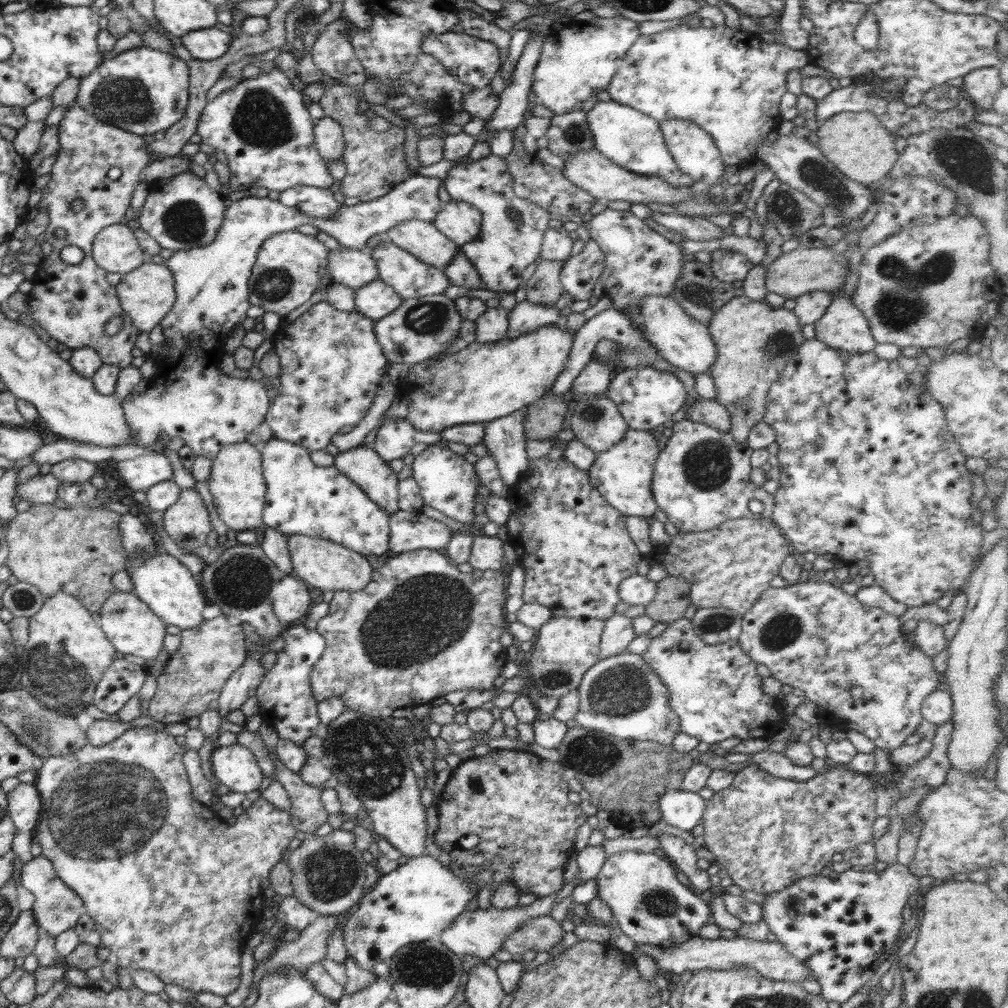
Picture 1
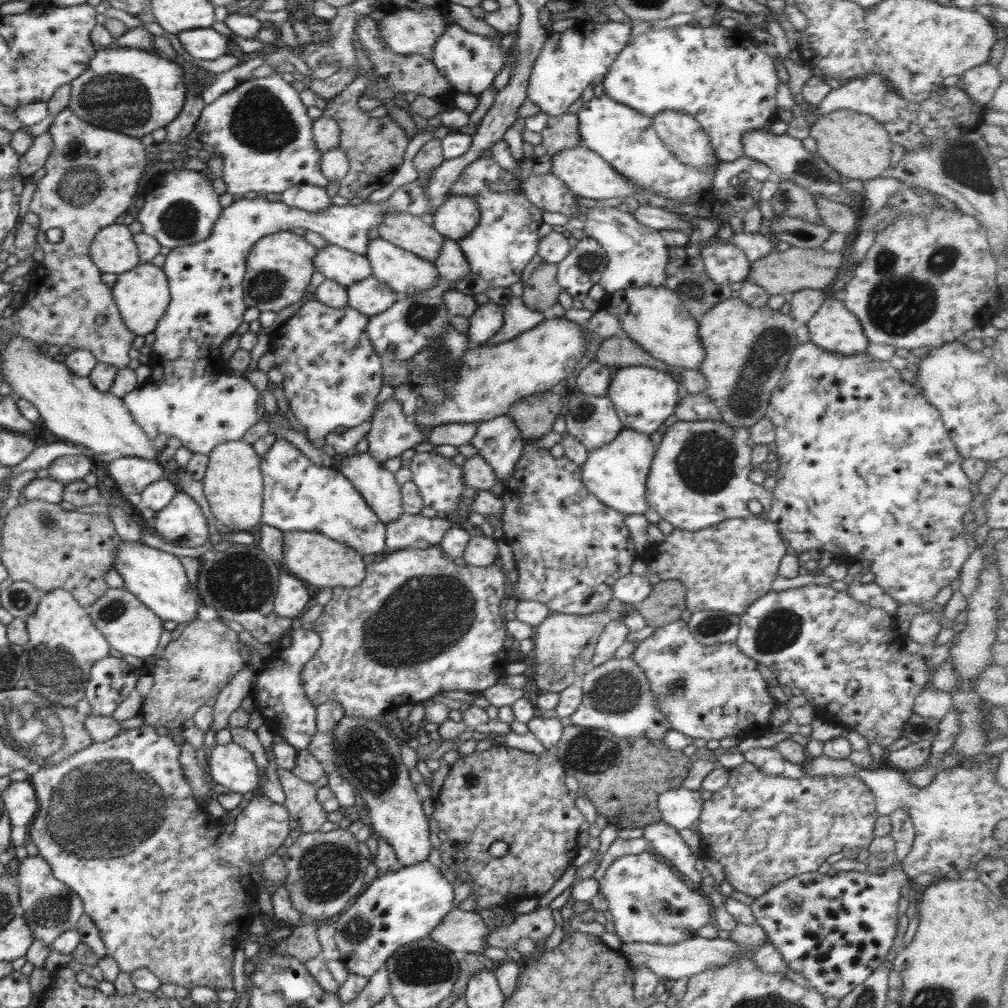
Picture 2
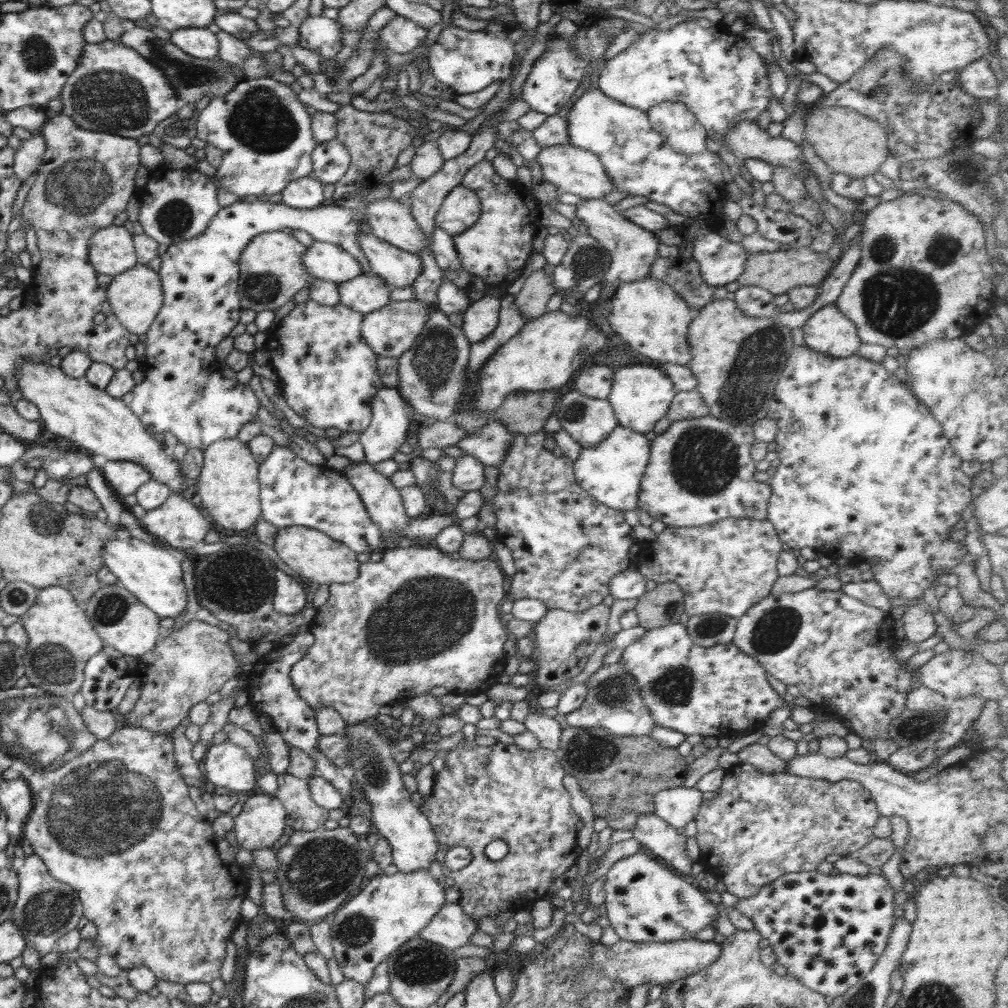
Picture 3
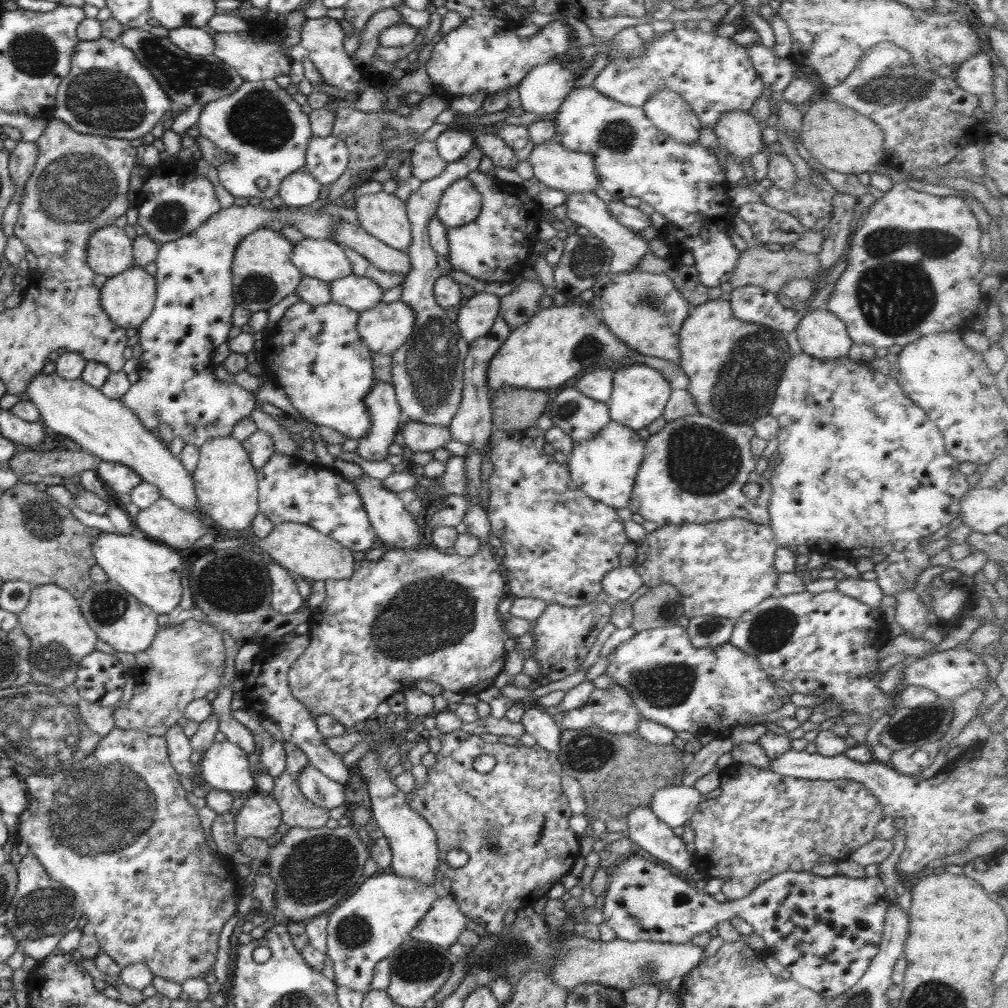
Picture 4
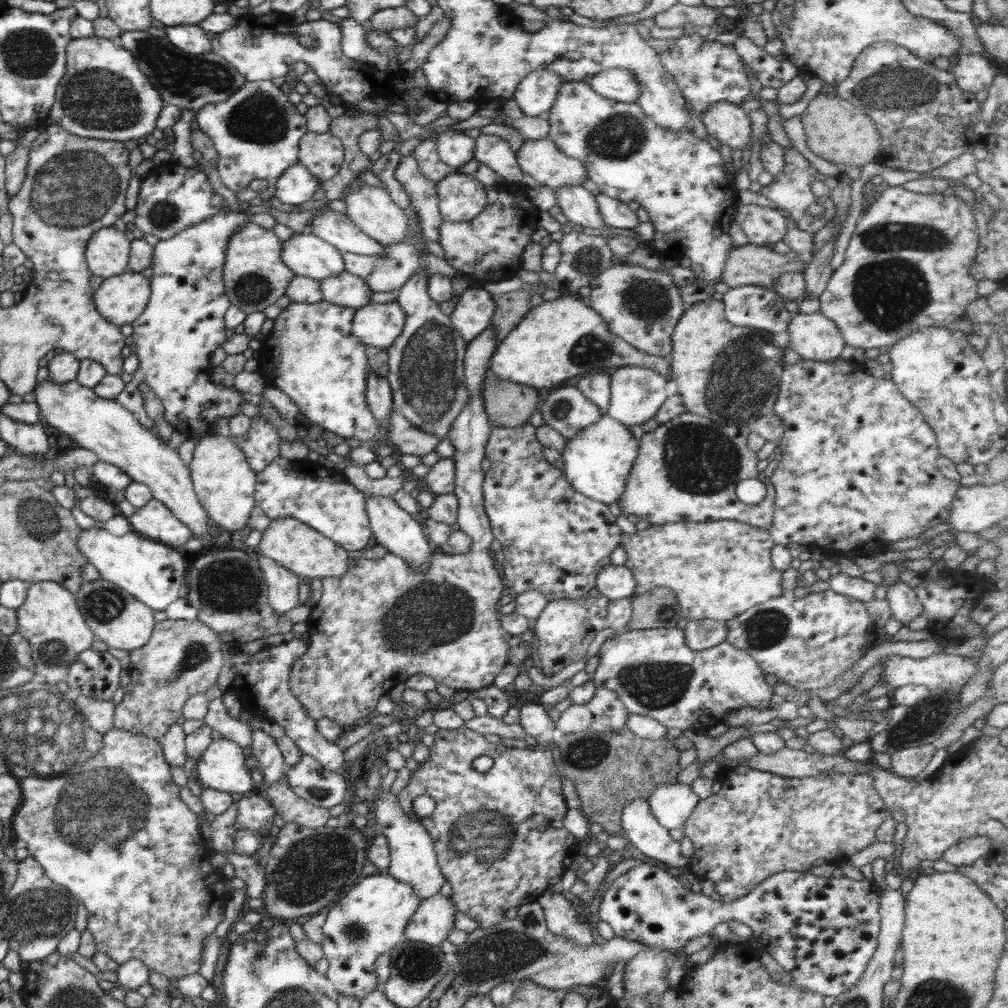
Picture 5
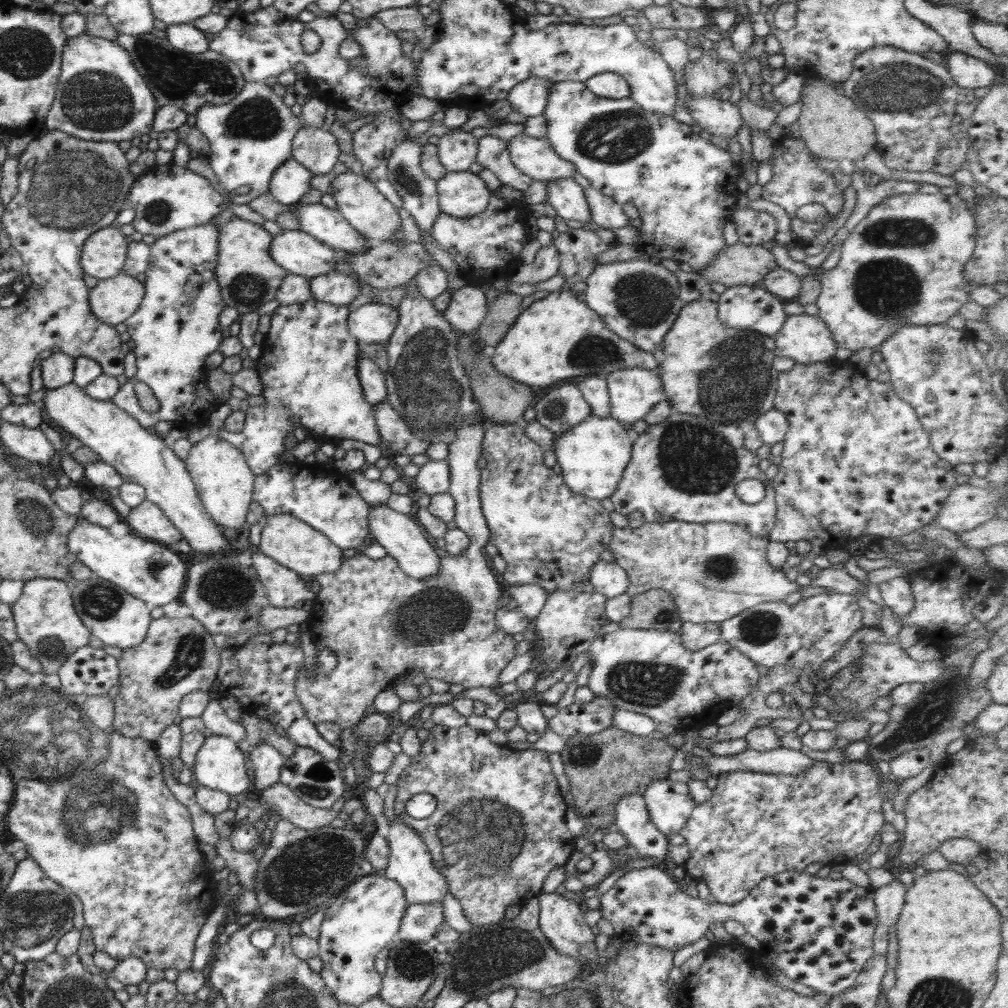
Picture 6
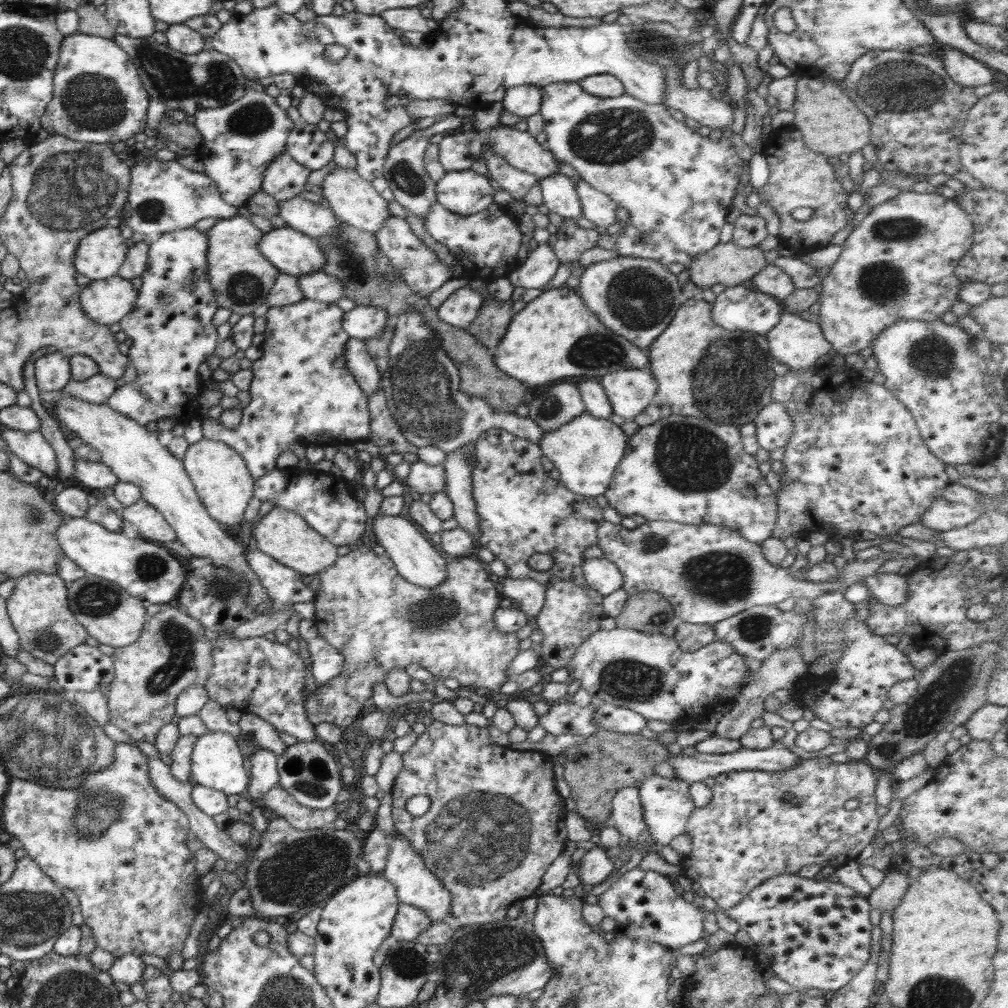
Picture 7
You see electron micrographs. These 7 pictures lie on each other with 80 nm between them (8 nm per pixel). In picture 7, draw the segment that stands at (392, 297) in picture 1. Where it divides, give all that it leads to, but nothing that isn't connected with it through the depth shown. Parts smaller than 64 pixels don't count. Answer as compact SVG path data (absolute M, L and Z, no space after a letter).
M322 270L300 275L298 284L305 299L336 303L345 297L342 283Z

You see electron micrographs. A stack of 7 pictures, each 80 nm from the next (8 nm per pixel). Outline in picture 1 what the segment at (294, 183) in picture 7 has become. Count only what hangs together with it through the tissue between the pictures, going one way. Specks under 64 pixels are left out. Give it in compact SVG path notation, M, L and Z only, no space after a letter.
M296 185L280 193L277 200L284 206L298 209L312 218L330 218L342 206L328 188Z

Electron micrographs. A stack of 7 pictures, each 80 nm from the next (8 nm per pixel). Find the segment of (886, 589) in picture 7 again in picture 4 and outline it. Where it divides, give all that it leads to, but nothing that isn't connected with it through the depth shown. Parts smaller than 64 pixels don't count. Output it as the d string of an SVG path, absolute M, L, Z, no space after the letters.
M917 591L900 592L900 594L896 594L895 598L895 621L909 636L916 638L930 626L925 619L929 608L920 600Z

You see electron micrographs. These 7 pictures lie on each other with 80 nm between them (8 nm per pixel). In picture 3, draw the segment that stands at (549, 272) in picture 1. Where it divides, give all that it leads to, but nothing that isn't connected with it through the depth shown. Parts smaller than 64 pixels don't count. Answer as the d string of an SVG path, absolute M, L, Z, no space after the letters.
M542 269L532 272L520 292L512 296L513 302L525 318L535 319L546 312L550 297L558 292Z

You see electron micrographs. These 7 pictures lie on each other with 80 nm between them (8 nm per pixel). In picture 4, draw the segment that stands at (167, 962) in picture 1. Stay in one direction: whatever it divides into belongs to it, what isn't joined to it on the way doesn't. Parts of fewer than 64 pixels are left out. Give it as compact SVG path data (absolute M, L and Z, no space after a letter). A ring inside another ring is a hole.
M114 727L107 736L101 738L94 752L84 760L74 761L66 770L52 775L22 772L29 803L18 817L17 824L21 840L28 844L29 853L40 861L48 876L82 898L82 910L88 919L88 931L97 938L101 953L111 956L121 968L128 964L144 964L152 975L181 984L188 978L204 979L210 971L214 971L222 926L232 918L237 909L236 900L244 886L240 886L237 881L236 870L239 865L219 854L214 845L206 841L197 808L186 800L187 791L180 784L179 774L172 768L167 744L162 736ZM260 793L248 797L242 811L235 816L235 833L240 838L252 837L261 844L276 834L276 828L283 822L281 808L270 794Z

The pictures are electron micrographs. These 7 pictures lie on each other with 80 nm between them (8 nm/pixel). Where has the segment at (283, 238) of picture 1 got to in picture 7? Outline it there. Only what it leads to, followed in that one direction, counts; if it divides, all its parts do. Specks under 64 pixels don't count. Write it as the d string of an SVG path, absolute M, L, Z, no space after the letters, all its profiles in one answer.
M238 214L220 219L205 233L208 237L208 276L216 295L216 304L240 316L253 314L258 306L265 303L269 288L280 273L259 250L258 243L264 232Z

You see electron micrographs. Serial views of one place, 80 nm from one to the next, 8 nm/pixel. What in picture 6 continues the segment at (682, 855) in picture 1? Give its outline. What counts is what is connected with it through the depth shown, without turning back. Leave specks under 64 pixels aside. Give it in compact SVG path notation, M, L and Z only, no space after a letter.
M627 794L617 802L613 829L623 834L640 856L650 860L669 858L669 837L664 836L650 820L641 794Z

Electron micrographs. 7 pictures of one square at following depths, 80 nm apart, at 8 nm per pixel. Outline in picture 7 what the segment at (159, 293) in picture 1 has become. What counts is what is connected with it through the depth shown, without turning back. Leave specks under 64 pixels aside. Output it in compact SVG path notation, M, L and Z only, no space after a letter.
M116 274L82 286L79 301L88 318L109 326L122 320L132 310L138 293L130 280Z

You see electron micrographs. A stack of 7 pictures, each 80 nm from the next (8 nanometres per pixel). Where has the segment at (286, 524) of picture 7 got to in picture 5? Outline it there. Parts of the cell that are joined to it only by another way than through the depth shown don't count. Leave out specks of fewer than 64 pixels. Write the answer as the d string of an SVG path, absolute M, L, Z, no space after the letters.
M292 518L271 520L270 526L262 534L262 540L256 549L256 553L275 560L279 565L290 569L300 578L307 576L312 579L323 579L325 576L342 576L348 570L348 561L350 560L348 550L344 550L320 532Z

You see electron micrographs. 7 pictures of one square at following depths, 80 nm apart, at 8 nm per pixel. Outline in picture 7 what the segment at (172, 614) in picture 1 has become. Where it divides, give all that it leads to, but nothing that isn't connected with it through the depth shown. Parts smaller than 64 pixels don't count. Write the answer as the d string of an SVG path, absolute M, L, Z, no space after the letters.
M85 517L64 520L64 524L56 530L56 541L63 553L86 574L116 583L132 597L147 604L175 604L188 573L188 569L174 557L174 552L163 544L141 537L131 540L124 534L106 531L100 524Z

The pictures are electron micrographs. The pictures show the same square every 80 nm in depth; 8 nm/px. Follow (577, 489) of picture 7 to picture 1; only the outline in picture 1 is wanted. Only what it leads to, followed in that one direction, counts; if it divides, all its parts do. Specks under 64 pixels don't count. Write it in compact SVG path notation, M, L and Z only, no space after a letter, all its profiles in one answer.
M628 427L619 443L613 444L606 452L598 453L596 462L588 470L590 485L600 492L606 503L622 512L622 515L653 518L658 506L652 495L652 478L659 454L656 437L648 431Z

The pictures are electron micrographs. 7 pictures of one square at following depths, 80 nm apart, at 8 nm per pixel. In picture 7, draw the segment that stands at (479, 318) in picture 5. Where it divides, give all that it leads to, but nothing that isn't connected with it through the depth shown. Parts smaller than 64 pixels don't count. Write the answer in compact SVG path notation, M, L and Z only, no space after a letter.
M476 286L462 287L452 292L437 308L440 320L452 326L463 328L478 316L483 297Z

